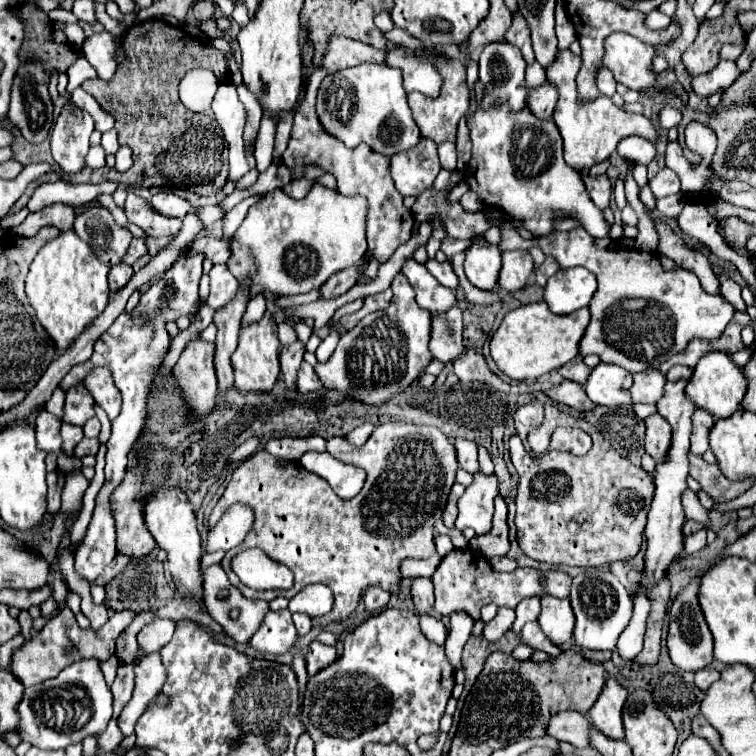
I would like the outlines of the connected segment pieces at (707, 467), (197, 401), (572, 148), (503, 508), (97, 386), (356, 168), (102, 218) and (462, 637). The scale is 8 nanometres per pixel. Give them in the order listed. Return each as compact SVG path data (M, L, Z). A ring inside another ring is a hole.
M689 452L689 474L695 480L699 480L705 492L713 496L717 502L733 500L735 496L743 494L747 488L755 484L755 480L735 480L735 482L727 480L717 464L707 464L701 456L693 456L691 452Z
M195 336L175 364L175 378L197 416L207 416L215 408L217 376L213 368L213 342Z
M559 50L553 64L547 68L547 80L559 88L559 102L555 106L553 120L559 126L559 132L565 142L567 164L571 164L577 170L585 166L591 168L593 164L609 158L615 152L619 140L631 134L657 142L659 132L655 130L653 122L647 116L627 112L615 106L607 96L597 96L595 100L579 100L577 82L575 82L579 68L581 68L581 56L575 56L571 50Z
M501 494L496 496L494 506L492 528L489 530L489 534L475 536L469 540L469 548L481 552L485 558L505 556L509 552L509 538L507 538L507 530L509 530L507 528L508 508Z
M95 368L85 378L85 388L91 392L95 402L107 412L109 420L115 420L121 412L121 392L113 384L113 376L109 368Z
M323 68L315 70L309 78L307 94L303 102L297 106L295 122L291 130L291 140L281 156L283 164L291 170L293 180L301 180L305 174L305 166L317 166L337 180L337 192L341 194L361 194L367 198L369 212L367 212L367 242L369 242L369 254L375 256L379 262L387 262L389 256L397 250L397 246L405 244L411 238L411 228L415 224L413 216L403 206L403 196L393 188L393 180L389 178L389 158L373 152L367 144L359 144L357 148L347 148L341 144L341 140L329 136L325 128L321 126L317 112L315 112L315 96L317 88L323 82L327 72Z
M91 206L85 212L77 214L73 228L81 240L89 242L95 256L107 266L121 262L133 238L131 232L125 226L117 224L111 212L103 206Z
M451 614L449 616L451 626L449 626L449 634L447 634L447 642L445 642L445 652L449 654L449 662L453 664L453 668L461 668L461 652L465 642L471 636L471 628L473 628L473 620L467 614Z

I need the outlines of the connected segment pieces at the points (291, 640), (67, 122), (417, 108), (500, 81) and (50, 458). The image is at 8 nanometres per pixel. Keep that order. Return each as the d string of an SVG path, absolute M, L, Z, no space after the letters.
M269 610L249 644L263 654L283 654L287 652L297 640L297 632L291 620L289 610L273 612Z
M67 102L51 130L53 160L63 172L73 174L85 166L91 132L93 118L83 110L77 110L71 102Z
M423 54L425 58L429 58L437 70L441 72L443 76L443 88L441 88L441 96L439 98L427 98L419 92L411 92L407 96L407 104L411 108L411 114L413 114L413 120L421 132L421 136L433 140L435 144L439 142L445 142L445 140L455 140L455 132L457 132L457 124L459 120L467 114L469 110L469 100L471 100L471 94L469 94L469 88L465 84L465 64L461 60L455 60L455 58L441 58L441 56L431 56L431 54Z
M507 40L487 44L479 56L479 80L487 88L487 102L489 104L505 104L513 112L525 108L527 100L527 86L525 86L525 60L519 48L513 48Z
M45 408L39 410L35 426L37 426L37 444L41 450L47 452L47 472L57 468L57 456L61 454L61 420L47 412Z

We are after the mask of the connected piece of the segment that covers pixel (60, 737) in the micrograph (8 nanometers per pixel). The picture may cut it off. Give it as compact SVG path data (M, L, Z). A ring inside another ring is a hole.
M81 660L67 666L57 678L25 688L21 704L17 704L21 724L17 734L21 742L27 742L41 750L65 750L69 744L81 742L87 736L101 734L111 720L111 690L105 684L103 672L97 660Z

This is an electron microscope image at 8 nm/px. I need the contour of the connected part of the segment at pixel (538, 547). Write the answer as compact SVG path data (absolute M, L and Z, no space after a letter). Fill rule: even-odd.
M551 402L545 404L545 412L551 414L555 426L575 426L585 430L593 438L593 448L583 456L575 456L559 450L547 450L541 456L531 456L523 448L521 438L517 434L509 438L511 462L519 474L519 488L515 498L517 502L515 524L517 524L519 548L529 558L553 566L605 566L617 560L635 558L641 550L643 528L647 524L647 512L655 492L653 476L647 474L641 466L635 466L625 456L621 456L589 422L581 418L573 418L571 414L559 410Z

